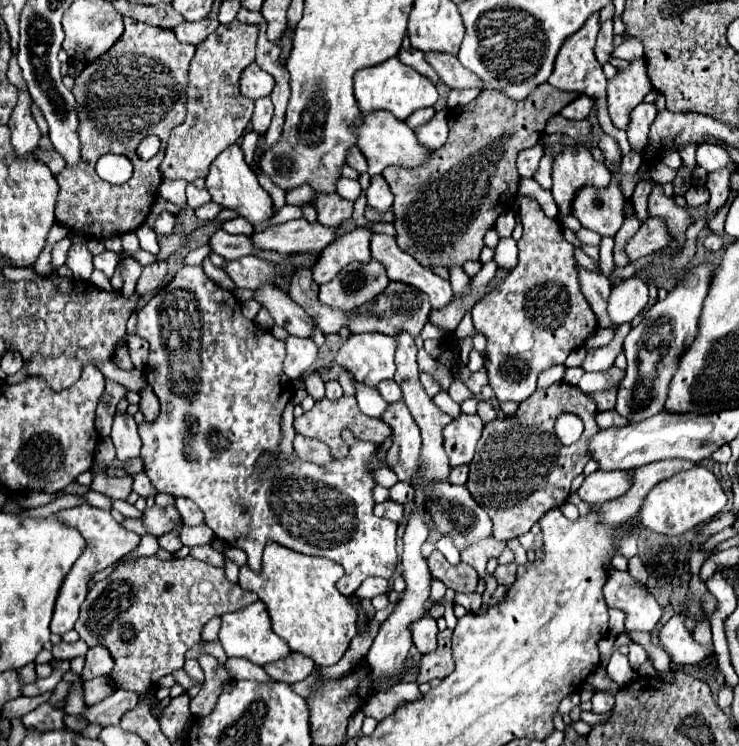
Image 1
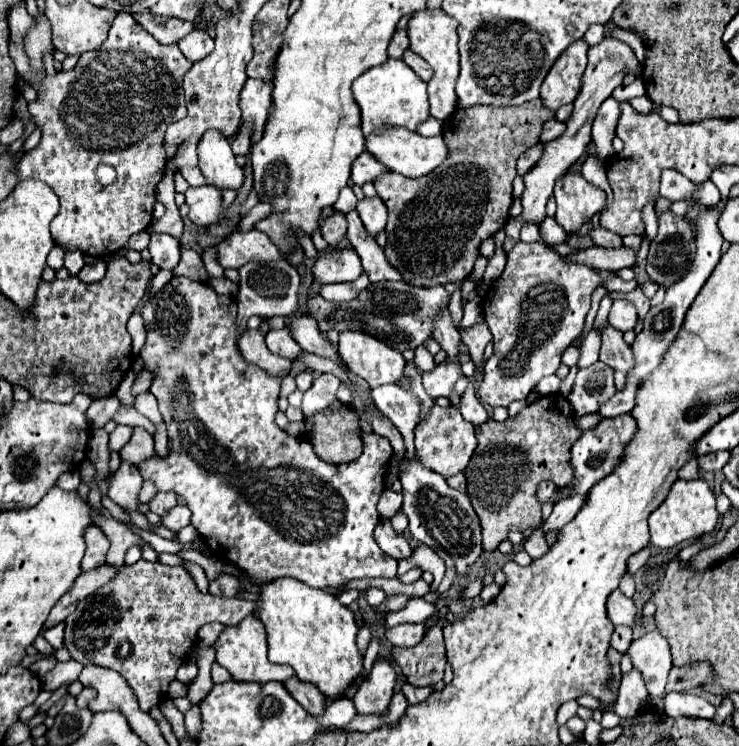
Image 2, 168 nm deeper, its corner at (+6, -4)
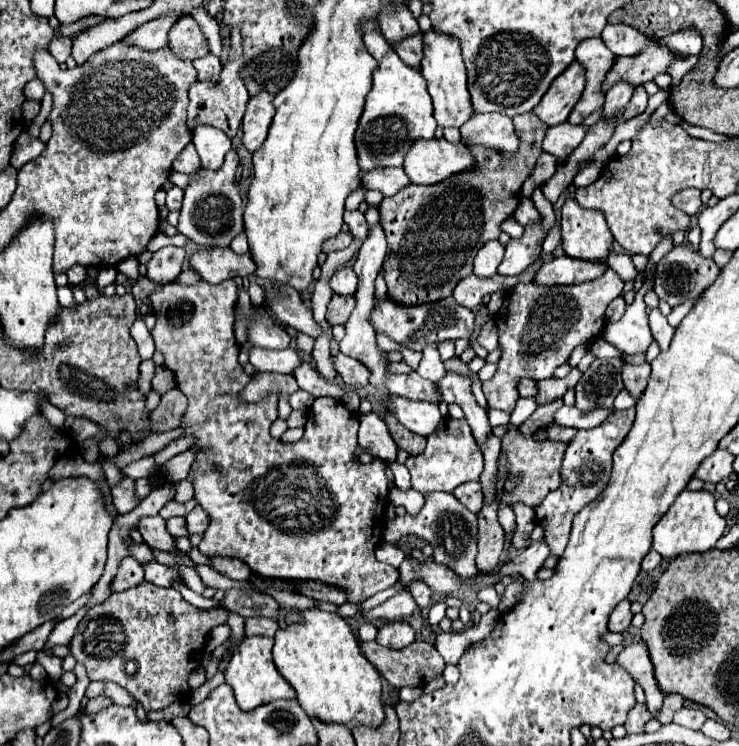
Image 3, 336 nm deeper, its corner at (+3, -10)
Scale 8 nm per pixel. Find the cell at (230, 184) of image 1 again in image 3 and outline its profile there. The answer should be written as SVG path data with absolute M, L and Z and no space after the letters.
M197 126L193 132L193 146L197 148L201 166L215 172L223 166L223 158L231 150L231 138L213 126Z

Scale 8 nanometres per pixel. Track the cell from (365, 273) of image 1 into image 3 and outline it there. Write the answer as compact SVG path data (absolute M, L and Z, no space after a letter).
M335 294L329 308L327 308L327 322L331 326L335 324L345 324L349 314L353 312L355 308L355 296L349 294L349 296L341 296L341 294Z

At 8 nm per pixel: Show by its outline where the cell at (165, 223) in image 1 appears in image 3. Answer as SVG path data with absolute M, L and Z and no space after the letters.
M165 246L153 252L153 258L147 262L147 278L151 278L153 282L167 284L179 276L183 260L185 260L183 248Z

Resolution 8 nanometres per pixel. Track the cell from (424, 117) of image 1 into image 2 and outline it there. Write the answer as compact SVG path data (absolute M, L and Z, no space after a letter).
M430 116L424 124L418 126L418 134L422 134L422 136L440 136L442 134L442 122Z

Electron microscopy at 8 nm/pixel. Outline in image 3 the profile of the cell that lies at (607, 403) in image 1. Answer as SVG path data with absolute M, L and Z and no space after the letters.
M597 358L575 386L575 406L581 412L613 406L615 396L623 390L621 358Z

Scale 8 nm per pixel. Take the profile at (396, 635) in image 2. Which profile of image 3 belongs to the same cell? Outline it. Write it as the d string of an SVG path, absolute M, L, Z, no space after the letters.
M389 622L379 626L379 636L377 642L387 648L403 648L409 646L415 640L415 630L407 622Z

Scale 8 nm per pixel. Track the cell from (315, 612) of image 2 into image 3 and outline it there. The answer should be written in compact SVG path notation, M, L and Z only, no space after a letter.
M319 608L297 610L303 622L287 624L275 634L273 662L281 676L295 688L299 706L325 722L341 722L351 730L357 724L379 726L385 718L381 702L381 678L375 666L361 654L359 640L345 618Z

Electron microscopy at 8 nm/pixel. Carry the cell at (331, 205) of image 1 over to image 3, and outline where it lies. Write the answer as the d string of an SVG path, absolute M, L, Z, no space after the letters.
M339 232L337 236L329 238L325 244L323 244L323 252L335 252L335 250L345 250L349 248L349 244L353 242L353 236L349 232Z

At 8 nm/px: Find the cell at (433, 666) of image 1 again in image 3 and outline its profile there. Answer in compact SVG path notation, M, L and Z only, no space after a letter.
M363 642L361 650L365 652L365 658L385 676L385 680L395 686L395 688L423 688L425 684L429 684L433 678L437 678L439 674L443 674L445 670L445 662L441 658L441 654L437 652L437 648L429 642L413 642L411 646L405 646L401 650L393 650L393 648L385 648L377 642Z

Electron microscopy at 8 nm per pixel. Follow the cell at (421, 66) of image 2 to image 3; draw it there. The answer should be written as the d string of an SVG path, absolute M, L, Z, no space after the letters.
M415 34L413 38L405 38L405 42L399 42L395 46L395 52L401 56L401 60L415 70L421 70L421 50L423 50L421 34Z

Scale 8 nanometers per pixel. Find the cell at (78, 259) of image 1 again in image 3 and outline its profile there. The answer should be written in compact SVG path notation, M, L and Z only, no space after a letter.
M81 264L71 266L71 268L67 270L67 276L69 276L69 284L71 284L71 286L81 284L81 282L85 280L85 266L81 266Z

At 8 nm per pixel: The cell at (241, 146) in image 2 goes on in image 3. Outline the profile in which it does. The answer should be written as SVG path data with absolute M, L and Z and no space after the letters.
M231 150L225 156L225 164L221 170L209 174L201 168L201 174L195 174L191 184L185 190L183 208L179 216L177 230L185 234L189 240L201 244L201 246L221 246L227 248L229 242L243 230L243 206L241 196L235 186L235 174L239 166L239 156L235 150Z

